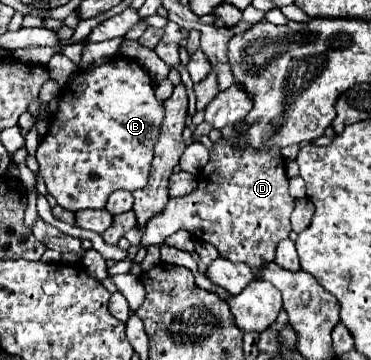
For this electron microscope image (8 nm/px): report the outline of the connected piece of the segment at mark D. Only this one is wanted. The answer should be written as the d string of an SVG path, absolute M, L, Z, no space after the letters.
M237 124L235 130L239 132L241 148L235 150L225 138L215 142L209 162L197 176L197 182L199 182L197 190L193 190L191 194L187 194L183 198L169 198L169 202L165 204L161 214L157 214L155 218L151 218L147 222L145 234L143 234L143 246L161 246L167 236L171 236L173 232L183 228L183 230L191 232L195 238L199 238L203 242L211 242L219 250L219 256L223 256L231 262L249 264L253 274L259 270L259 266L263 262L271 262L275 258L277 244L291 234L289 214L291 214L293 202L295 202L287 190L289 182L285 178L285 160L283 160L279 148L255 150L255 148L245 146L245 142L241 140L241 124Z

